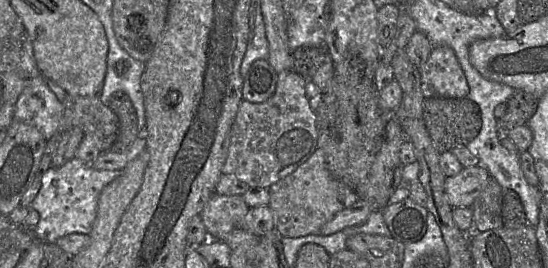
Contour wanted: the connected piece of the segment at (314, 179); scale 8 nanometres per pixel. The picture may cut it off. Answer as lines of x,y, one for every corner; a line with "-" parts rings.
316,148
313,154
293,172
270,185
269,208
274,225
281,237
303,237
318,234
321,227
339,211
359,198
353,188
331,174
326,165
325,153

